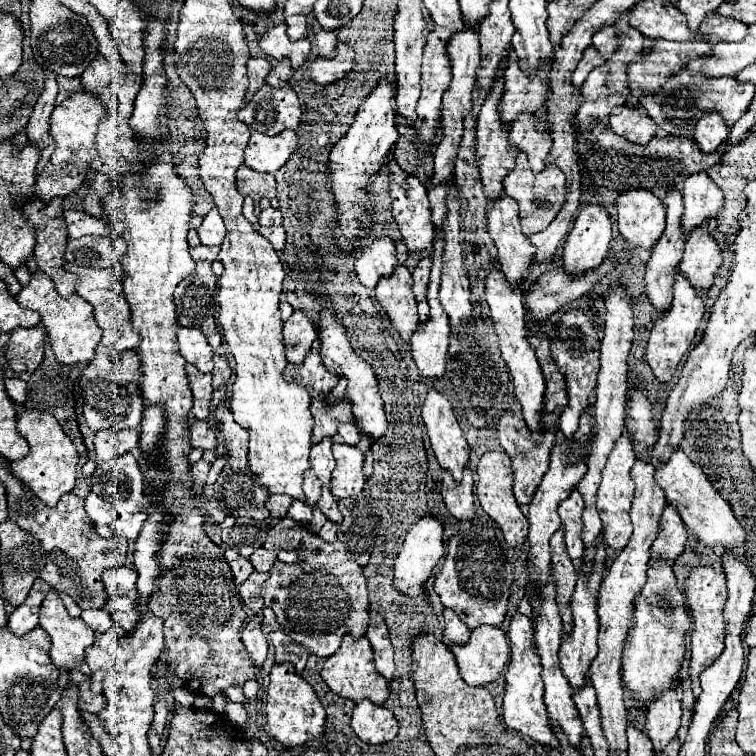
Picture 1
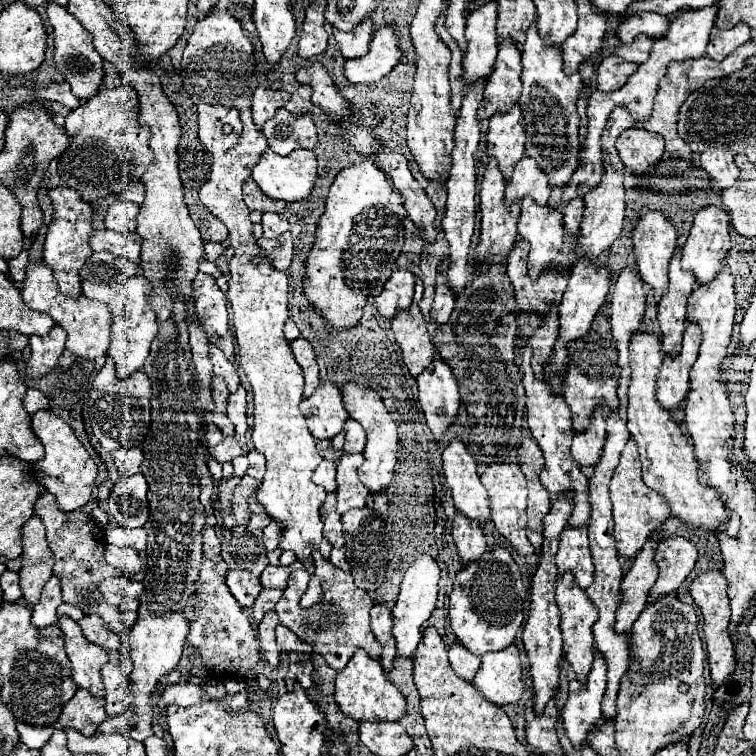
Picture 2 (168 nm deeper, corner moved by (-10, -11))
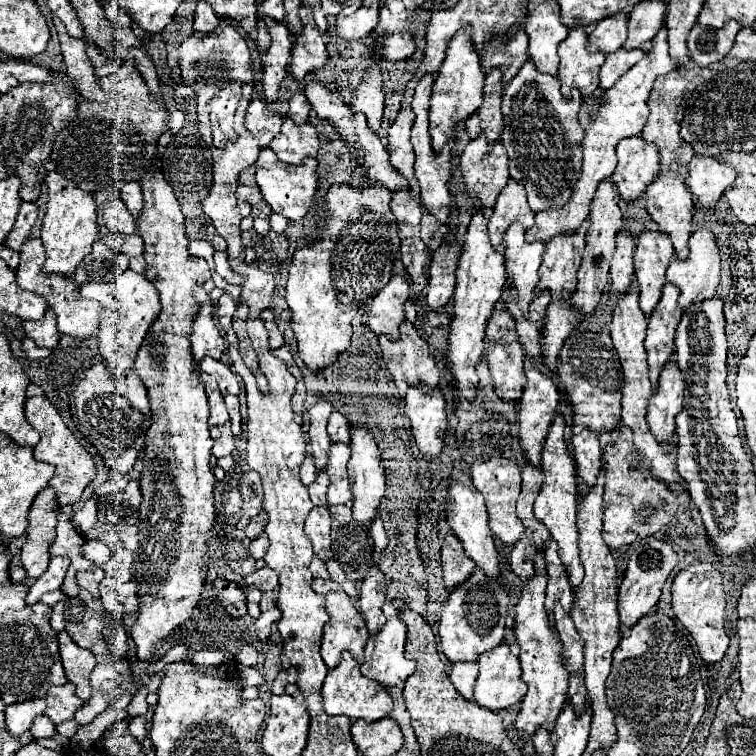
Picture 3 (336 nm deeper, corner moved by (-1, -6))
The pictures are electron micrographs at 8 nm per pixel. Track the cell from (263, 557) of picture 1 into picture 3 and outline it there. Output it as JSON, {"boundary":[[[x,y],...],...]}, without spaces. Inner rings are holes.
{"boundary":[[[261,568],[261,570],[255,570],[253,574],[245,576],[243,584],[247,588],[259,588],[261,592],[273,592],[277,590],[279,586],[279,580],[277,580],[277,574],[271,570],[271,568]]]}

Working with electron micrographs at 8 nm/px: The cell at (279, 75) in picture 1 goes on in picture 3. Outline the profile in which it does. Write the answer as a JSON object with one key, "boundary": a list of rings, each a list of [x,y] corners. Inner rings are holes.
{"boundary":[[[303,92],[295,94],[291,100],[289,100],[289,118],[297,124],[305,124],[309,120],[309,112],[311,112],[311,106],[305,98]]]}

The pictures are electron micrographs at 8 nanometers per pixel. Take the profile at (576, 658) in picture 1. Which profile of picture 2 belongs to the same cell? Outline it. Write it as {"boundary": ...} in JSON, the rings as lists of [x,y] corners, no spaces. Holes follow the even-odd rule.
{"boundary":[[[596,651],[586,683],[580,683],[578,679],[570,681],[570,699],[562,717],[566,735],[576,743],[576,747],[588,741],[586,733],[590,731],[590,723],[598,723],[598,719],[602,719],[600,703],[606,689],[606,669],[606,659]]]}

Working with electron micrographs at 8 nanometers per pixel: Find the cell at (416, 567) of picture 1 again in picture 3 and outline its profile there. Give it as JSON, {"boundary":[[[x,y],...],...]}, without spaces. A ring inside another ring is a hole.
{"boundary":[[[385,602],[383,606],[383,614],[387,616],[385,626],[381,628],[381,632],[371,634],[367,644],[365,644],[365,664],[361,666],[361,672],[365,674],[365,678],[379,682],[381,686],[403,686],[403,682],[413,674],[415,670],[415,662],[413,660],[405,660],[403,656],[403,646],[405,646],[405,622],[399,620],[397,610],[401,602]]]}

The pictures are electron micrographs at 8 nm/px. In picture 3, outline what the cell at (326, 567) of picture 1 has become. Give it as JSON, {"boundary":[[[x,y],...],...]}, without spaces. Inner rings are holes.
{"boundary":[[[315,578],[313,580],[313,590],[323,594],[325,596],[325,602],[327,602],[327,612],[329,612],[329,622],[325,626],[325,636],[323,636],[323,642],[321,642],[321,656],[323,656],[323,662],[329,666],[329,668],[335,668],[339,662],[341,662],[341,654],[347,650],[353,654],[353,658],[363,664],[365,662],[365,656],[363,656],[363,646],[369,638],[369,630],[367,630],[367,624],[363,622],[361,614],[355,610],[353,602],[349,600],[349,596],[345,594],[345,590],[335,584],[333,580],[321,580],[321,578]]]}

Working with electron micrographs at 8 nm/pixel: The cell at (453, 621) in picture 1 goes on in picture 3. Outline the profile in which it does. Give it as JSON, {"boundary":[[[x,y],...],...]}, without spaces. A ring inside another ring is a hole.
{"boundary":[[[475,662],[449,664],[449,678],[465,700],[473,700],[473,684],[477,680],[477,674],[479,674],[479,666]]]}

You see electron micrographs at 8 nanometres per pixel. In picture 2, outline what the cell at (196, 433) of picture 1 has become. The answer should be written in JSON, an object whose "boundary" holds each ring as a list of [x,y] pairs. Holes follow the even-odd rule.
{"boundary":[[[224,437],[220,443],[210,445],[208,451],[218,463],[226,463],[226,461],[232,461],[234,457],[242,455],[242,447],[234,437]]]}

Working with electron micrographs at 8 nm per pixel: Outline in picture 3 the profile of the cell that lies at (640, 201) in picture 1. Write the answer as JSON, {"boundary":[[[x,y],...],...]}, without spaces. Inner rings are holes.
{"boundary":[[[643,232],[637,238],[637,248],[635,248],[635,276],[639,280],[639,308],[645,316],[649,316],[659,298],[661,290],[667,284],[665,272],[669,268],[669,262],[673,260],[675,250],[669,238],[661,232]]]}

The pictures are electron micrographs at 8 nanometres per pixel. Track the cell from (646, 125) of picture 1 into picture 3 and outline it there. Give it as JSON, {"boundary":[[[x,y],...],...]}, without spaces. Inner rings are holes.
{"boundary":[[[639,136],[623,138],[617,144],[617,160],[611,182],[625,202],[635,202],[659,174],[657,148]]]}

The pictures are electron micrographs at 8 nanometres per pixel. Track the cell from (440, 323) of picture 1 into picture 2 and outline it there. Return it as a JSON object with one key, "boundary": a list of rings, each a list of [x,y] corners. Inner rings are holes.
{"boundary":[[[438,351],[434,353],[432,369],[426,369],[418,375],[418,389],[426,423],[434,437],[440,439],[448,425],[454,421],[460,395],[452,367],[438,355]]]}

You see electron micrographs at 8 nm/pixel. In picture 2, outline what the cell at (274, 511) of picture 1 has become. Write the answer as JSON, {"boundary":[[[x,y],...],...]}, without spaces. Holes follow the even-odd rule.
{"boundary":[[[272,521],[272,523],[264,529],[262,539],[264,539],[264,545],[266,545],[268,551],[272,551],[272,549],[278,547],[278,543],[280,543],[280,539],[282,539],[282,531],[284,531],[284,523],[280,523],[280,521]]]}

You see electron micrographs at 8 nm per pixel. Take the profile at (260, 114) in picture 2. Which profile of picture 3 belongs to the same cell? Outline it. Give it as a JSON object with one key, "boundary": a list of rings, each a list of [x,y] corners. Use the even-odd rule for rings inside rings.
{"boundary":[[[251,100],[245,114],[245,128],[259,140],[261,148],[267,148],[269,142],[279,134],[281,124],[283,124],[281,114],[271,112],[267,102]]]}

